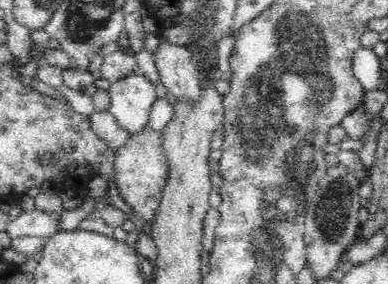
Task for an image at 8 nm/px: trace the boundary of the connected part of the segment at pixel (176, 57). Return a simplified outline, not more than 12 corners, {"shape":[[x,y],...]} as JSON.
{"shape":[[158,38],[151,55],[161,83],[197,99],[187,48]]}

